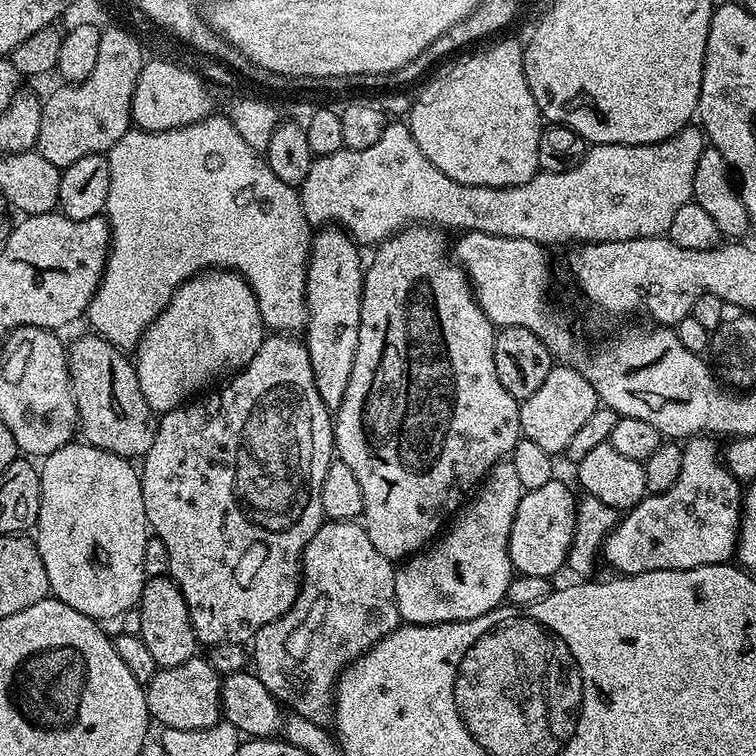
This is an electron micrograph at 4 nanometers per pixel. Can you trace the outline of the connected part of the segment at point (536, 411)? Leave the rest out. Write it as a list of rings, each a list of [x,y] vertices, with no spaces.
[[[554,366],[550,374],[546,374],[546,382],[530,394],[520,405],[520,431],[523,439],[530,442],[538,442],[542,450],[553,454],[563,453],[567,449],[570,438],[590,422],[590,414],[594,414],[596,408],[601,407],[598,394],[594,386],[571,366]]]

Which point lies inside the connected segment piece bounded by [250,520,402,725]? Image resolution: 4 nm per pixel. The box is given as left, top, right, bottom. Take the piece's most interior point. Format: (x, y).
(346, 604)

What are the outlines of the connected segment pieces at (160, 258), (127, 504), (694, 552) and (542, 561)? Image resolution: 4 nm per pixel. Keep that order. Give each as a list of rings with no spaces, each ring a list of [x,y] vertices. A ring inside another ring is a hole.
[[[213,114],[204,120],[193,124],[183,124],[180,128],[171,128],[165,132],[146,132],[143,130],[129,130],[125,136],[118,138],[118,142],[106,153],[110,166],[110,194],[106,198],[104,212],[108,228],[112,232],[112,243],[108,246],[108,261],[96,293],[88,304],[86,320],[92,323],[91,331],[109,340],[112,345],[121,350],[135,349],[144,337],[144,332],[152,325],[154,318],[162,314],[162,310],[176,293],[176,289],[198,273],[214,268],[226,268],[230,272],[239,272],[244,280],[254,290],[258,298],[258,310],[264,319],[265,329],[276,334],[296,334],[296,331],[305,327],[308,319],[308,307],[304,305],[306,294],[306,274],[308,273],[308,250],[310,247],[310,225],[304,217],[304,207],[300,201],[300,193],[293,185],[282,182],[274,170],[270,170],[267,159],[257,149],[252,148],[234,130],[232,121],[224,114]]]
[[[73,442],[54,450],[54,454],[43,457],[38,471],[40,473],[40,509],[36,519],[34,539],[38,550],[42,554],[42,566],[46,566],[46,578],[48,579],[51,595],[55,599],[66,602],[66,606],[74,606],[74,610],[86,614],[91,620],[97,622],[106,622],[114,614],[122,614],[122,610],[137,607],[146,579],[144,555],[148,552],[148,536],[150,540],[150,529],[146,518],[146,506],[142,502],[142,486],[140,485],[140,474],[137,465],[131,459],[113,452],[107,452],[101,448],[95,448],[93,444]]]
[[[705,434],[703,436],[694,436],[691,437],[683,445],[684,453],[682,454],[682,474],[678,474],[678,482],[674,482],[674,486],[670,486],[670,490],[668,492],[657,492],[655,494],[649,494],[645,496],[642,502],[638,502],[632,508],[629,508],[627,512],[623,513],[622,519],[617,523],[615,530],[608,535],[606,539],[604,539],[604,547],[602,549],[602,560],[605,560],[606,563],[609,564],[610,567],[613,568],[613,573],[623,574],[625,576],[637,576],[638,574],[642,574],[643,572],[653,572],[655,568],[669,568],[670,570],[682,570],[683,568],[693,568],[694,566],[710,566],[711,564],[726,564],[729,563],[736,556],[736,541],[740,538],[740,517],[742,515],[742,484],[741,481],[736,480],[730,474],[730,470],[725,466],[724,461],[722,459],[721,449],[716,448],[717,441],[713,439],[713,437]]]
[[[553,478],[546,486],[538,486],[538,490],[523,493],[508,544],[510,562],[519,575],[552,578],[559,568],[565,567],[568,547],[574,538],[577,499],[577,493],[572,493],[560,478]]]

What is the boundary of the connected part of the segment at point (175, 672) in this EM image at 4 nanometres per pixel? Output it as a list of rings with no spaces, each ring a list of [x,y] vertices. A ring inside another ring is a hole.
[[[203,655],[191,656],[182,666],[170,666],[156,671],[152,681],[146,685],[148,698],[148,715],[153,721],[156,720],[164,728],[174,730],[202,730],[215,724],[221,723],[222,713],[220,710],[220,686],[221,676],[216,673],[214,666]]]

